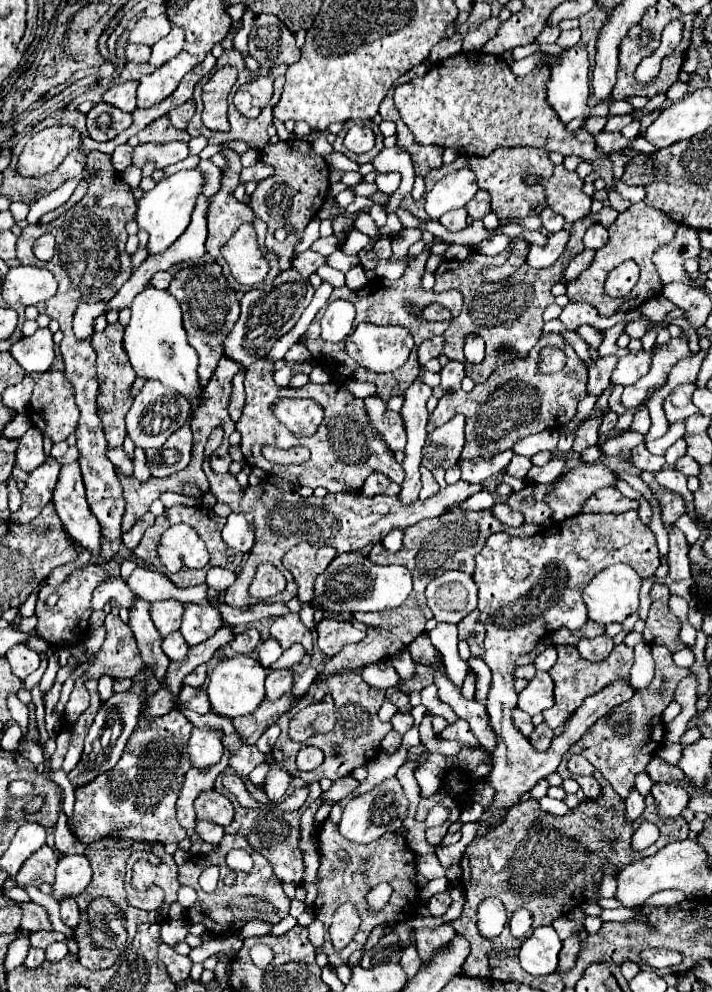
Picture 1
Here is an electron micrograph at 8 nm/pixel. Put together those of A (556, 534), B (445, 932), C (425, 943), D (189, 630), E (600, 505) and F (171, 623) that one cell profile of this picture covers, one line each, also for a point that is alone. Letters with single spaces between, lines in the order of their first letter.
A
B C
D
E
F

